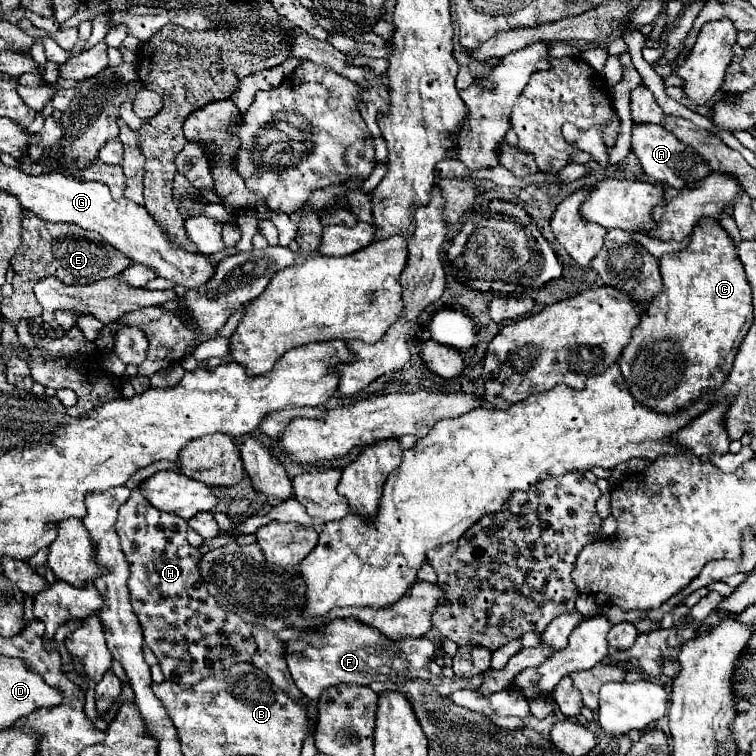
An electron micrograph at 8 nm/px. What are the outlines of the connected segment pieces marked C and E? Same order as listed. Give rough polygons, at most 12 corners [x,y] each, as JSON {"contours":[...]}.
{"contours":[[[721,223],[661,257],[619,359],[663,415],[721,389],[753,323]],[[25,211],[11,259],[13,323],[53,275],[67,285],[119,275],[131,261],[101,235]]]}

